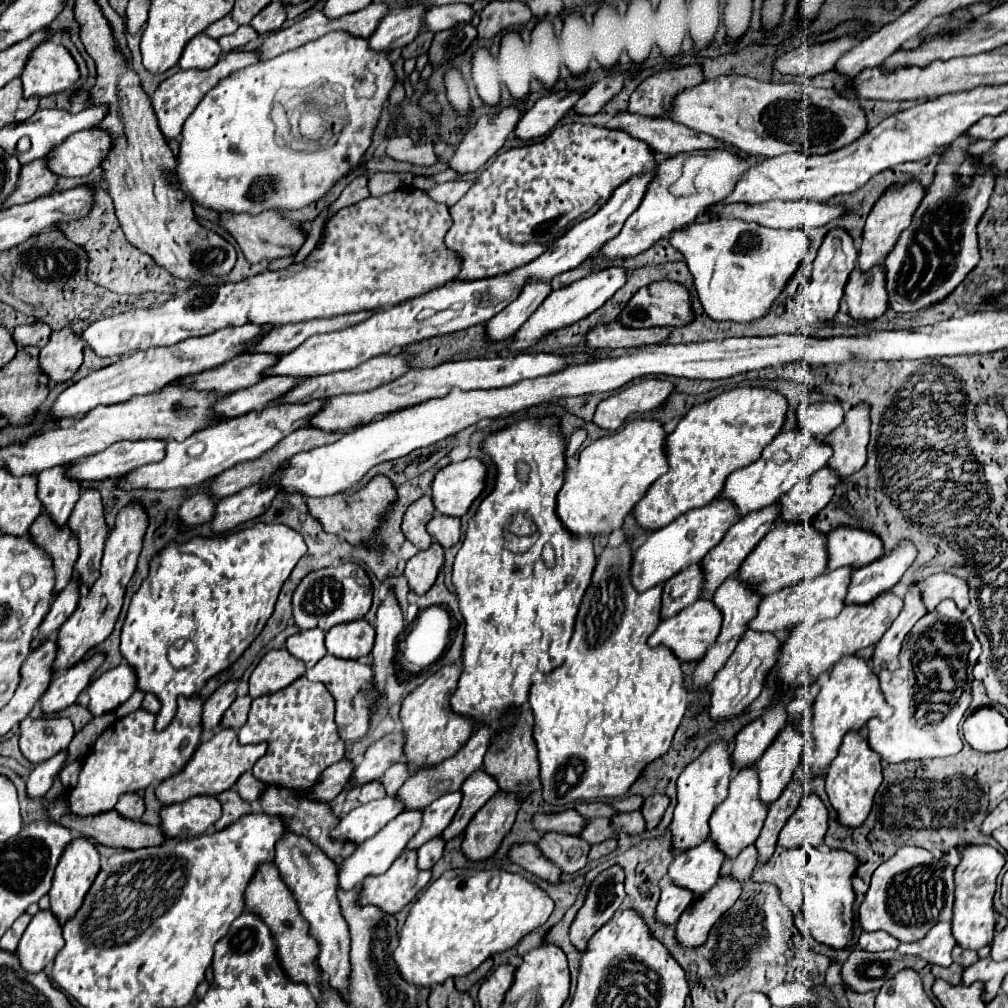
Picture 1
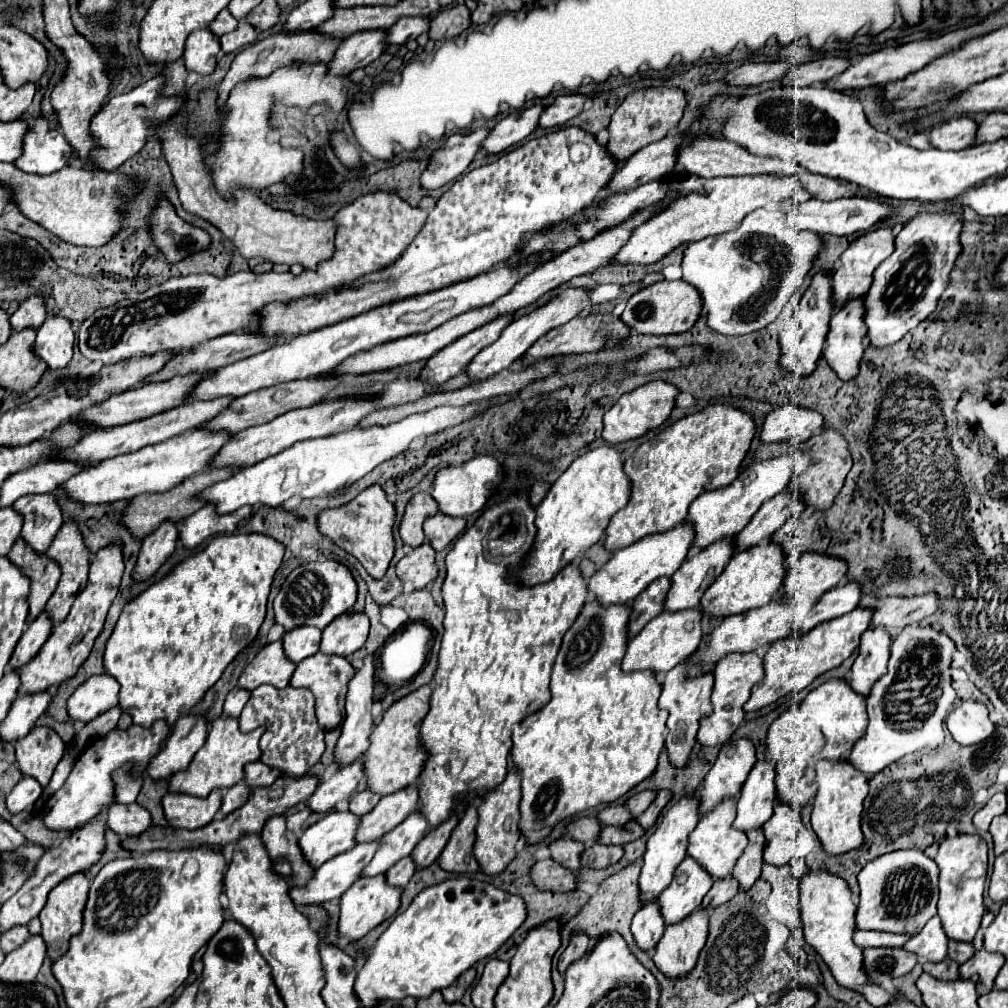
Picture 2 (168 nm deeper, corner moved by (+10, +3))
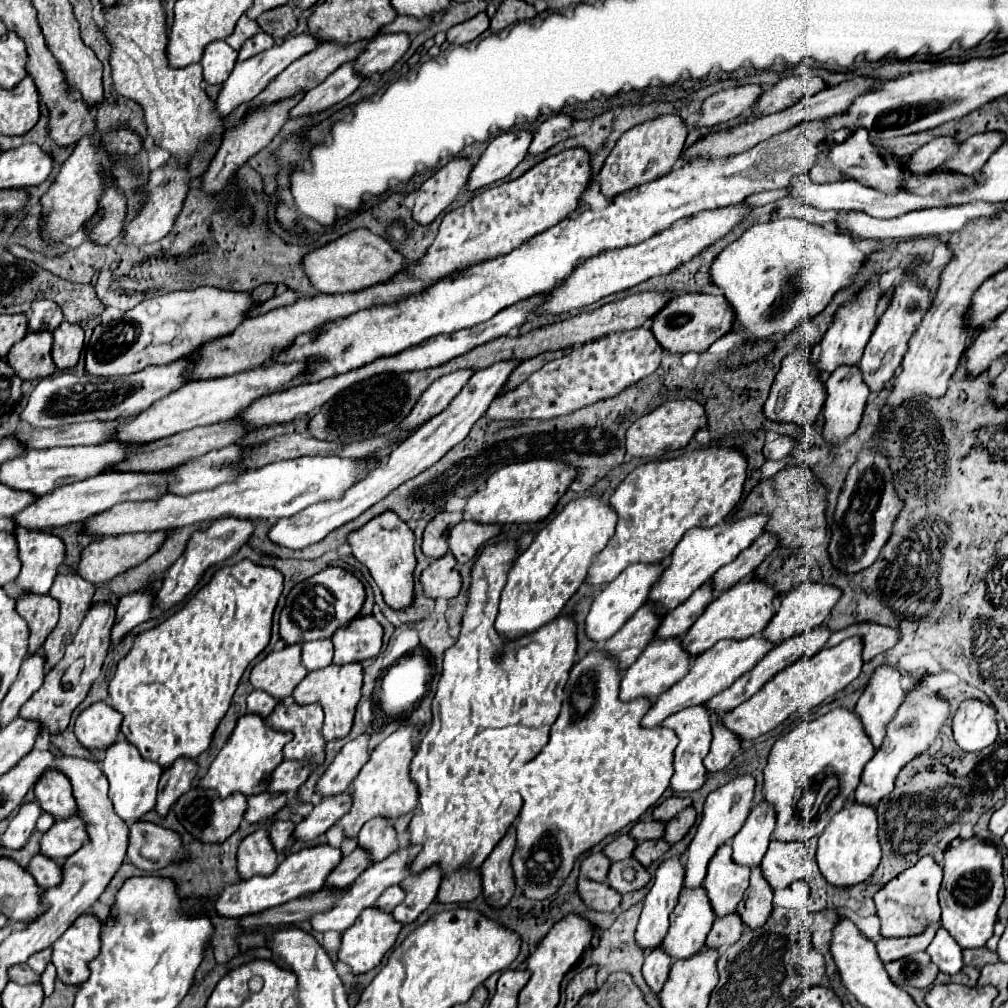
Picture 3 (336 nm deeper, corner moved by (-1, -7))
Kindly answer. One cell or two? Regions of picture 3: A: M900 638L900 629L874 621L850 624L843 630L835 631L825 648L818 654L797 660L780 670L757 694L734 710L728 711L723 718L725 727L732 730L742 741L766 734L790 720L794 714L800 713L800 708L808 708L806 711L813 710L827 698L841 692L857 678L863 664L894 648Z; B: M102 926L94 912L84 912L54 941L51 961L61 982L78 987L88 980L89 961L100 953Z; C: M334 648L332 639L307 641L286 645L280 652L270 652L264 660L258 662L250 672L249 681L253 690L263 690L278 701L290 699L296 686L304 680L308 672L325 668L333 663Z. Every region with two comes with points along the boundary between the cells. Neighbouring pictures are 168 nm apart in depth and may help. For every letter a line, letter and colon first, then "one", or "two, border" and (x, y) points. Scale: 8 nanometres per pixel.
A: two, border (825, 647), (835, 645), (852, 635), (857, 635), (863, 644), (862, 661), (864, 663)
B: one
C: two, border (301, 643), (300, 660), (308, 671)

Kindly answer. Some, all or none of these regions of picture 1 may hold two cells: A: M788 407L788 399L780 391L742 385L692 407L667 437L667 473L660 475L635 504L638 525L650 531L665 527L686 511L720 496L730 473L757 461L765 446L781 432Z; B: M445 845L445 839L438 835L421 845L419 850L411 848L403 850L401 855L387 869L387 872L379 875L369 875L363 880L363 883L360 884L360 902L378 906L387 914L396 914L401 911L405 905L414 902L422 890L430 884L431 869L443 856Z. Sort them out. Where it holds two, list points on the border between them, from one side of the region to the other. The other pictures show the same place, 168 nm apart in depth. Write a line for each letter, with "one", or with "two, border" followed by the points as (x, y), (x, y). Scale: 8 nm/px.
A: one
B: two, border (417, 850), (416, 864), (420, 868), (430, 870)

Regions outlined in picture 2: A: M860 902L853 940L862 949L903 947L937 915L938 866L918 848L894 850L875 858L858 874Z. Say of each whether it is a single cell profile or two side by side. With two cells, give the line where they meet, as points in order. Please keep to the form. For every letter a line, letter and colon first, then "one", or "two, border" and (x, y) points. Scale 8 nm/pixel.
A: two, border (858, 930), (880, 930), (910, 936)

